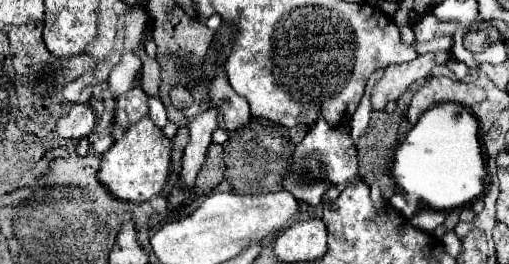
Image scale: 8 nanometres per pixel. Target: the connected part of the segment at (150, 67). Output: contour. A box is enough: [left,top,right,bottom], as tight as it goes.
[137,42,161,96]

